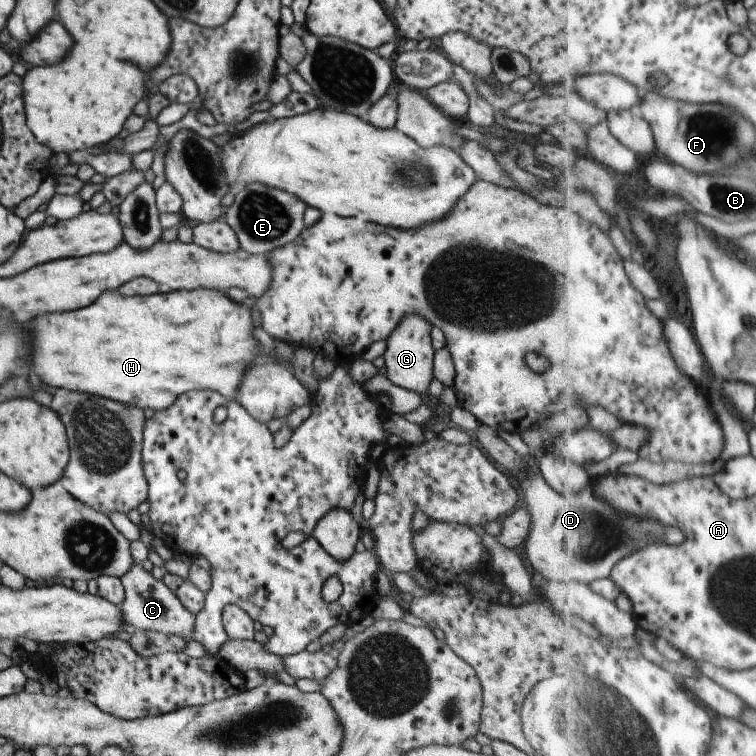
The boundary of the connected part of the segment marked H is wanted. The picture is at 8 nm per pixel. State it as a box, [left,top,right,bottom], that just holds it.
[29,289,261,411]

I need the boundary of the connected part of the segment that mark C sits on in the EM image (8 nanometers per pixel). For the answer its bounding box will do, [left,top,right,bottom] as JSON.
[117,566,195,641]

